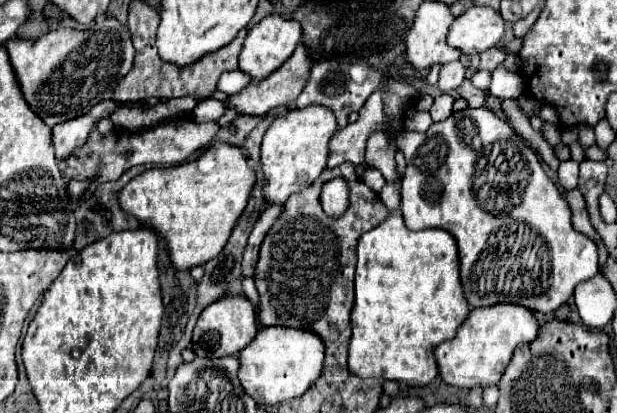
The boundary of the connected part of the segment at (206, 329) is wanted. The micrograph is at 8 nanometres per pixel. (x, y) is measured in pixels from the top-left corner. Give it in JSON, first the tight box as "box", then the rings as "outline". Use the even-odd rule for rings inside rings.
{"box":[192,296,258,358],"outline":[[[224,296],[210,306],[206,306],[196,322],[192,346],[196,356],[206,358],[222,358],[222,356],[240,356],[240,350],[252,342],[258,334],[256,308],[244,296]]]}

